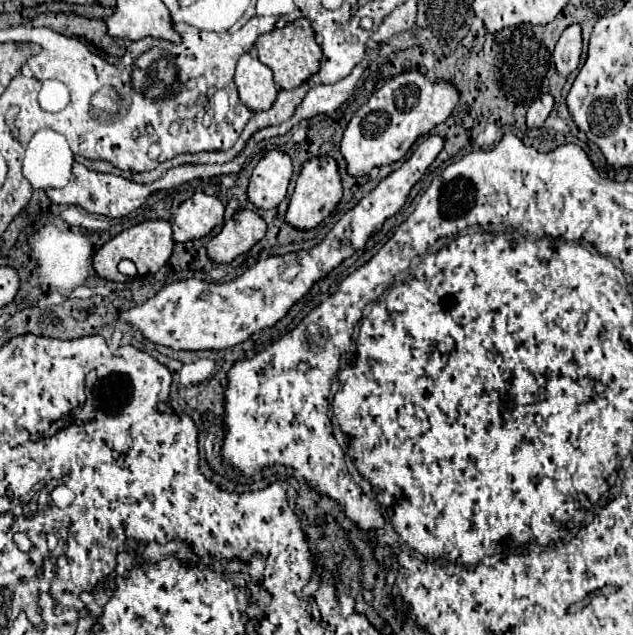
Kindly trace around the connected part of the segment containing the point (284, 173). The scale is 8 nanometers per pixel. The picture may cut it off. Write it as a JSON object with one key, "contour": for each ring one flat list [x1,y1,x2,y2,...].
{"contour":[[282,151,266,153,252,171,248,185,248,199,258,209,274,209,284,201,288,181,292,175,292,161]]}

